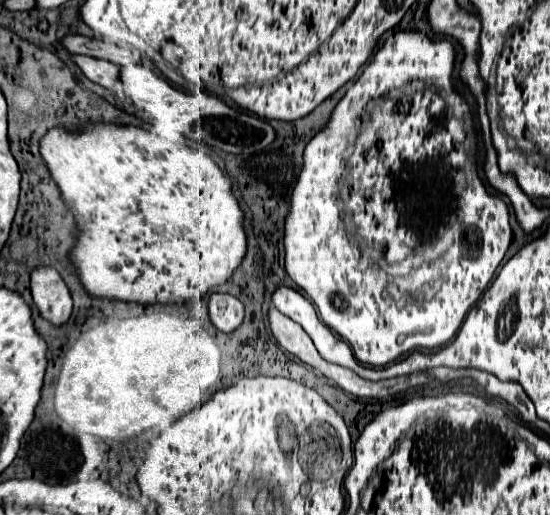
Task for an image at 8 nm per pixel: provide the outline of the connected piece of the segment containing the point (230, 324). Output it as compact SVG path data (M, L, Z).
M213 294L209 298L209 316L217 330L229 334L241 326L245 308L243 302L231 294Z

